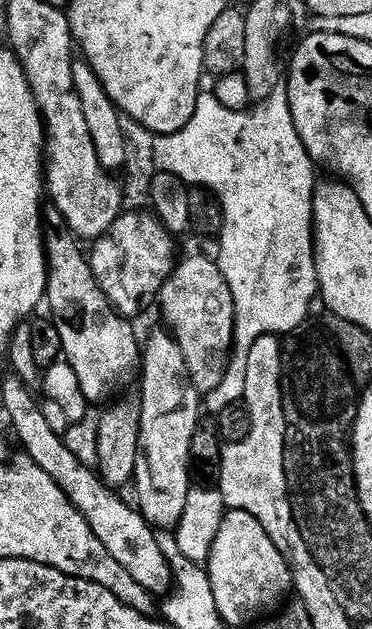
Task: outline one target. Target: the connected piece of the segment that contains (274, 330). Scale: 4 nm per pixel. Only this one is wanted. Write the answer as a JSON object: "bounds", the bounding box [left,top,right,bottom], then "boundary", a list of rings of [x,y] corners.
{"bounds":[154,93,319,413],"boundary":[[[213,93],[200,94],[189,125],[172,135],[160,135],[154,142],[154,166],[158,170],[173,173],[173,177],[191,187],[206,187],[223,206],[223,231],[217,237],[220,247],[217,262],[233,293],[235,345],[231,365],[221,385],[205,395],[206,410],[208,407],[212,413],[218,413],[248,394],[248,371],[255,342],[266,335],[286,337],[290,331],[298,332],[308,322],[311,302],[319,295],[313,234],[317,167],[293,125],[289,101],[278,94],[270,95],[250,113],[225,109]]]}

